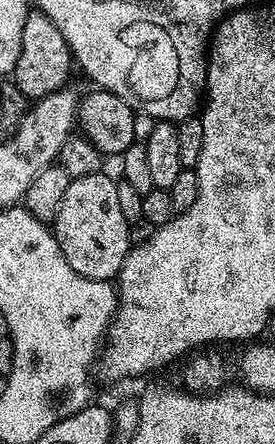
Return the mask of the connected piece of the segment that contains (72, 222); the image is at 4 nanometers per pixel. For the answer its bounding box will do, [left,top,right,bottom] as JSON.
[51,173,131,280]

